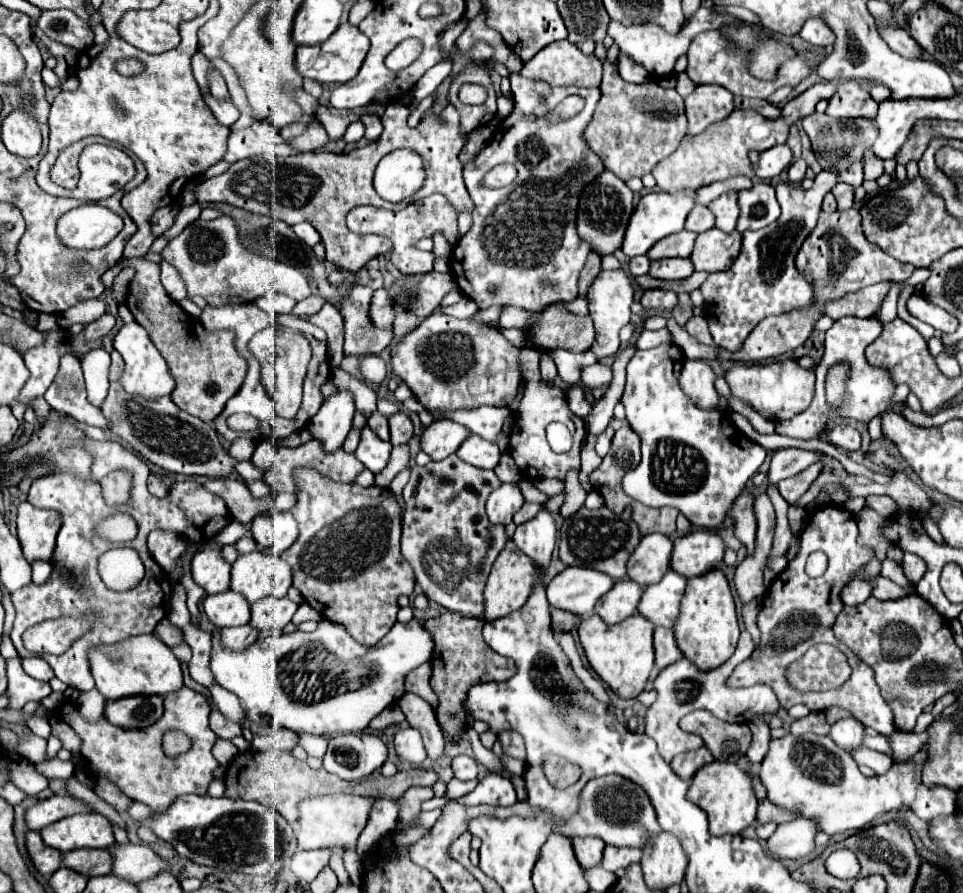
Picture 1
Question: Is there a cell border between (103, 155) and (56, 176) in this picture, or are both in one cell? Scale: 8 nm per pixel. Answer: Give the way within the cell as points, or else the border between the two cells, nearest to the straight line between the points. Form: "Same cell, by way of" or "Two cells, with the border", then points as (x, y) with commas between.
Two cells, with the border (69, 188), (74, 188), (78, 184), (80, 178), (78, 159), (83, 148), (94, 143), (106, 145), (110, 143)

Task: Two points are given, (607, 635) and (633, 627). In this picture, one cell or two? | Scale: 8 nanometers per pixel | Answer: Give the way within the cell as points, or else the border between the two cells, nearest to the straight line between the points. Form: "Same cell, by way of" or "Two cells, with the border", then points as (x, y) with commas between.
Same cell, by way of (620, 630)

